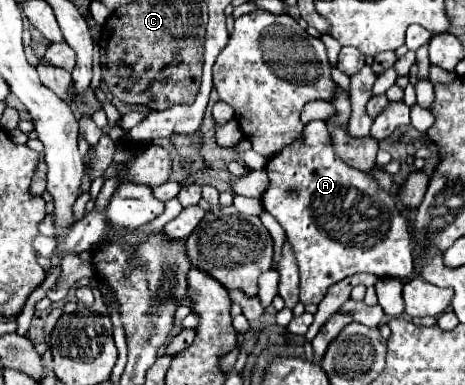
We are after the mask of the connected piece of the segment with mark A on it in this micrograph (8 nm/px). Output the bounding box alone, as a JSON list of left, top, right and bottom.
[261,121,413,305]

